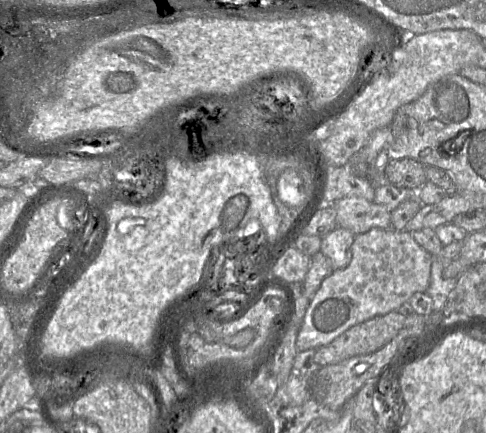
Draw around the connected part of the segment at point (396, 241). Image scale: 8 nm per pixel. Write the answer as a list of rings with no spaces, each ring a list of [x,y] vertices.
[[[391,227],[372,228],[355,235],[351,253],[350,263],[342,269],[333,270],[311,299],[297,336],[297,352],[327,345],[354,325],[397,311],[414,293],[426,292],[429,286],[433,256],[415,241],[412,232],[398,231]]]

